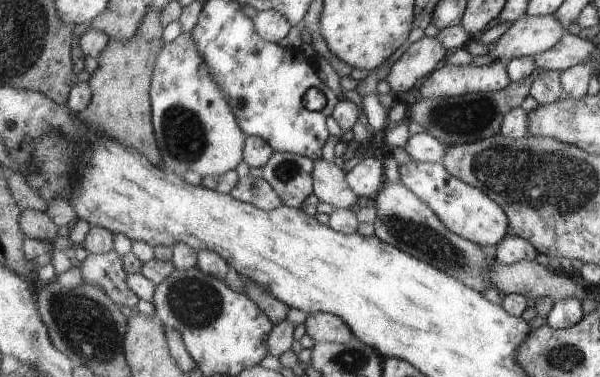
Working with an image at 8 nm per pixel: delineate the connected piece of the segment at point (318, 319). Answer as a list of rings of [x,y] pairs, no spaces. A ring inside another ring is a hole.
[[[332,313],[308,314],[304,324],[308,336],[318,343],[329,342],[347,345],[356,338],[350,325]]]

